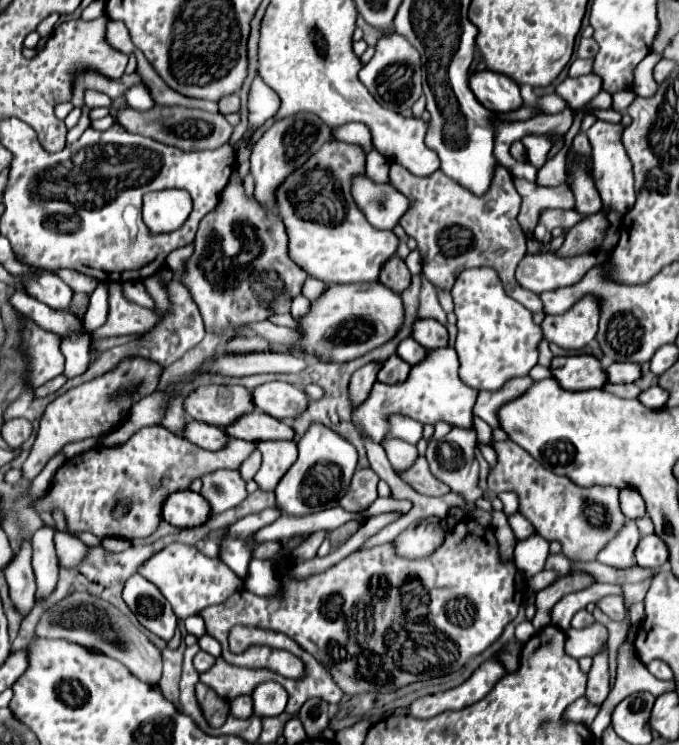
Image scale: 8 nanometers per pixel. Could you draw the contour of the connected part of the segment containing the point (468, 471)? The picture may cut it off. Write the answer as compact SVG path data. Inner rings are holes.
M454 427L440 441L428 441L428 449L426 449L426 461L430 465L430 473L436 479L444 481L450 489L460 493L470 503L482 497L482 489L478 487L478 461L474 457L474 449L476 449L476 431L460 429L460 427Z

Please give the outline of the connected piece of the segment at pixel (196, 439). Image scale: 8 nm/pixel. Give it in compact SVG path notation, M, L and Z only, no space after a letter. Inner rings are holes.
M188 421L184 425L182 437L186 441L190 441L202 449L210 449L210 451L218 451L228 441L228 437L224 435L224 429L214 427L214 425L206 425L206 423L198 423L198 421Z

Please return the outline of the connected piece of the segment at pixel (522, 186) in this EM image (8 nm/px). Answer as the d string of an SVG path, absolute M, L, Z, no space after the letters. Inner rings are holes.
M514 179L514 185L522 197L518 223L520 223L522 231L526 233L526 237L532 237L542 211L574 208L574 196L566 183L556 187L538 187L536 183L530 183L524 179Z

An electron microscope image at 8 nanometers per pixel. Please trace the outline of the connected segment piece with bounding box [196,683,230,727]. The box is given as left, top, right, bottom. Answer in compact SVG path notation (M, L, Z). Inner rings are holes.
M196 683L196 701L204 713L204 719L208 721L210 727L220 727L224 725L230 709L228 703L222 701L222 719L220 719L220 697L214 695L214 691L210 691L210 687L206 687L204 683Z

